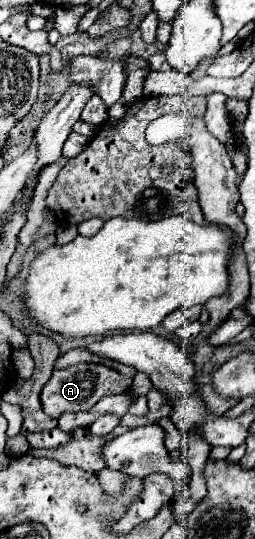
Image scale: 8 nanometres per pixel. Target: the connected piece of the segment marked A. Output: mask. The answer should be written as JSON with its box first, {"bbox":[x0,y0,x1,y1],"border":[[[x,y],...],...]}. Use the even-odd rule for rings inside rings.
{"bbox":[40,364,132,420],"border":[[[74,364],[74,366],[68,366],[64,370],[52,372],[52,378],[42,388],[40,400],[42,400],[44,412],[50,418],[58,420],[64,412],[90,410],[100,398],[110,396],[110,394],[124,394],[130,390],[130,386],[132,386],[132,378],[128,378],[112,368],[106,368],[102,364]]]}

